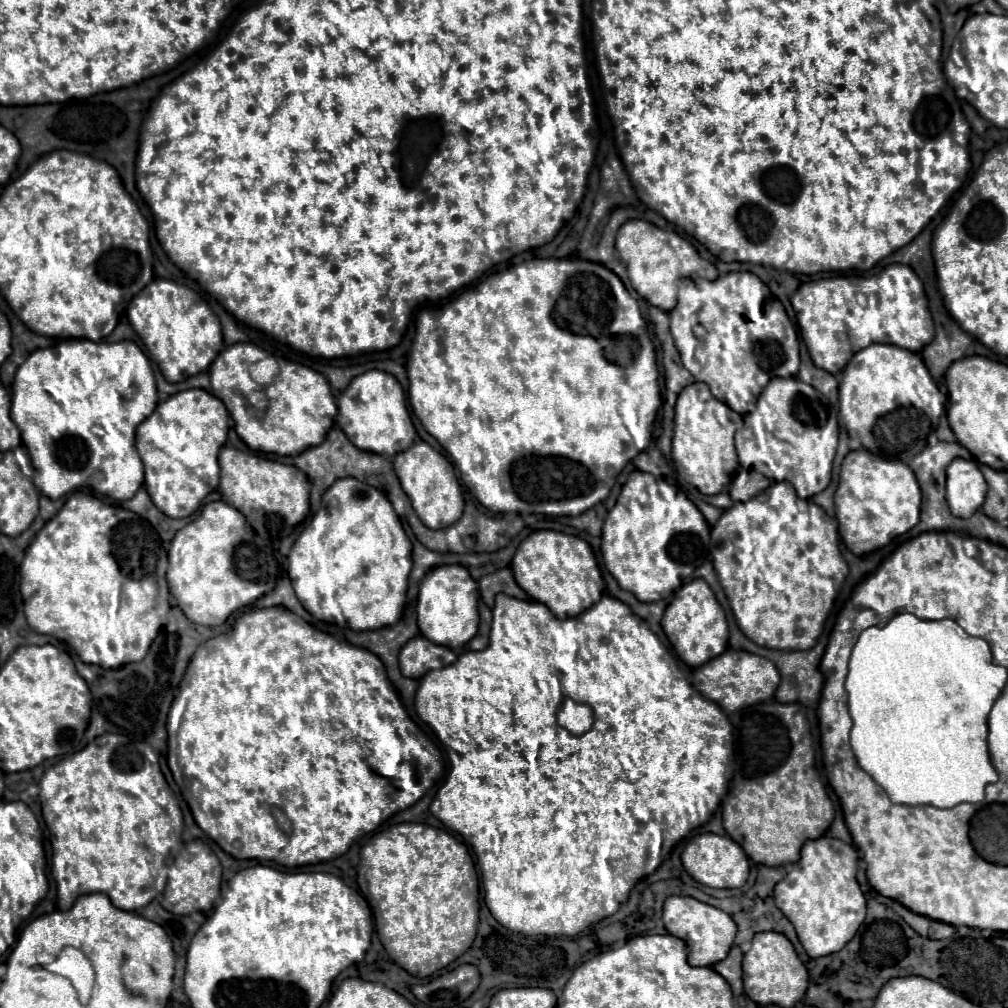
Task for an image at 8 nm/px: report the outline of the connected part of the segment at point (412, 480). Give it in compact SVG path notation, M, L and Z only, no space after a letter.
M416 442L410 446L410 450L398 454L394 458L394 472L408 494L412 508L416 510L418 518L428 526L428 528L444 528L454 524L464 510L464 500L462 500L462 490L454 474L454 466L450 460L428 446L426 442Z

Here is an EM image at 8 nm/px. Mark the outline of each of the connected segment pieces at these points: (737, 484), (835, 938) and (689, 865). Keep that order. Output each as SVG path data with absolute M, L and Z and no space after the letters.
M739 470L729 487L729 495L733 502L746 502L762 492L770 482L755 470Z
M832 836L808 840L794 868L776 884L776 906L794 924L796 934L810 958L840 952L854 938L866 918L866 898L856 880L858 852Z
M700 834L690 840L682 852L682 864L694 880L710 888L742 888L750 870L750 860L746 858L744 850L730 836L718 834Z

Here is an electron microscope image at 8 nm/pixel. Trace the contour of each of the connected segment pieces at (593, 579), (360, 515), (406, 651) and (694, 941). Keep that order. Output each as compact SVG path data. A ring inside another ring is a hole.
M538 530L524 538L512 558L512 572L518 586L534 600L546 604L558 618L572 618L590 608L604 594L592 548L578 536L554 530Z
M342 478L334 482L322 496L322 508L302 530L288 554L288 576L302 606L318 620L338 624L340 614L352 630L376 630L392 626L402 616L408 574L412 568L412 544L396 516L390 500L374 486L356 478Z
M416 636L408 640L398 656L402 674L414 680L422 678L428 670L448 666L450 662L454 662L454 658L456 654L450 648L438 646L424 636Z
M690 896L666 898L662 916L664 916L666 930L672 936L676 936L688 944L688 962L692 966L712 966L716 962L722 962L728 956L728 952L734 944L734 938L736 938L736 930L738 930L734 920L726 912L722 912L710 904L698 902Z

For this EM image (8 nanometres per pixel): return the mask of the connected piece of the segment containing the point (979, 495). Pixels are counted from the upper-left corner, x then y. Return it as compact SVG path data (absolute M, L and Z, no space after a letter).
M956 458L946 468L946 500L958 518L970 518L986 498L986 480L974 460Z

